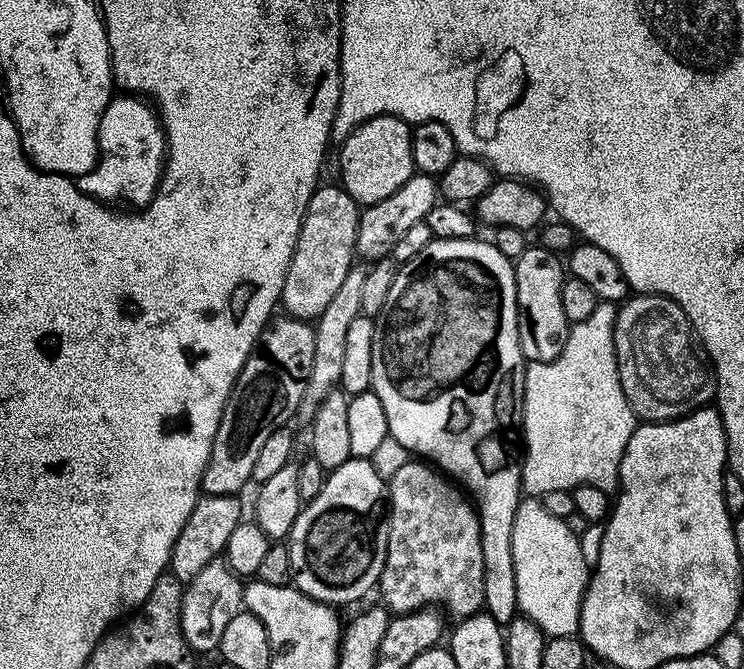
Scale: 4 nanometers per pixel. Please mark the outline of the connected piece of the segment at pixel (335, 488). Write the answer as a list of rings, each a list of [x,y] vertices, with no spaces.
[[[353,458],[342,462],[342,466],[331,469],[324,477],[324,485],[322,490],[318,490],[318,498],[307,501],[301,507],[298,518],[294,522],[294,526],[288,531],[286,543],[290,550],[290,566],[292,567],[292,584],[299,592],[305,592],[310,598],[320,600],[323,604],[331,604],[333,606],[341,606],[340,604],[352,604],[355,600],[360,600],[368,591],[375,589],[380,583],[380,575],[384,569],[386,562],[386,554],[388,553],[388,513],[390,505],[388,503],[388,489],[386,482],[378,474],[378,470],[374,470],[371,459]]]

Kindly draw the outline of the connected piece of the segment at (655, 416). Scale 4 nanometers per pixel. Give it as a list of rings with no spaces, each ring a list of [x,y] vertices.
[[[636,294],[619,305],[614,322],[614,350],[618,362],[618,378],[628,404],[644,422],[677,420],[695,408],[711,405],[716,398],[712,361],[702,341],[696,337],[692,323],[676,303],[665,296]]]

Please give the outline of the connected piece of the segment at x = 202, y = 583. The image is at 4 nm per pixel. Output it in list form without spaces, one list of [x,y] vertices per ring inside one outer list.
[[[223,559],[210,562],[199,572],[198,578],[187,581],[183,600],[180,603],[180,628],[184,640],[193,653],[215,653],[222,642],[222,633],[234,614],[244,608],[244,584],[241,577],[235,576]]]

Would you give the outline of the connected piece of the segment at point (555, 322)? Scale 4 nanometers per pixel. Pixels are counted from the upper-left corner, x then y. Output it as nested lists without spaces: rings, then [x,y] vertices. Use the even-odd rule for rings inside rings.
[[[528,246],[524,253],[514,260],[514,278],[516,279],[516,309],[518,310],[518,342],[525,361],[533,364],[554,362],[566,346],[570,327],[566,313],[562,311],[562,286],[566,279],[566,268],[557,253],[542,246]]]

